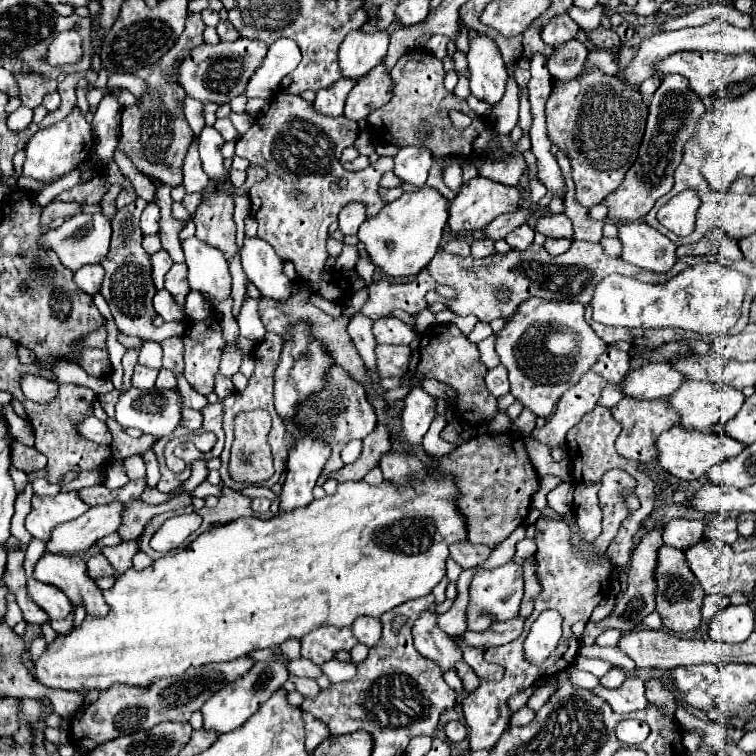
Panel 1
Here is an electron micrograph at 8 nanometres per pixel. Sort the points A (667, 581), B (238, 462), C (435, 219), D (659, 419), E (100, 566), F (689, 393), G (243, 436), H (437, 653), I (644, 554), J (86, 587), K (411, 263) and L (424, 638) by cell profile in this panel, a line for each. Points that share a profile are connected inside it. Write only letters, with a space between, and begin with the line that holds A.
A
B G
C K
D
E
F
H L
I
J

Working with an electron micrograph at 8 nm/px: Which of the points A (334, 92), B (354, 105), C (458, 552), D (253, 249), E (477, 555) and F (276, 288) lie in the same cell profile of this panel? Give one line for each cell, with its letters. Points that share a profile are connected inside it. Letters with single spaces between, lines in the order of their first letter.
A
B
C E
D F

